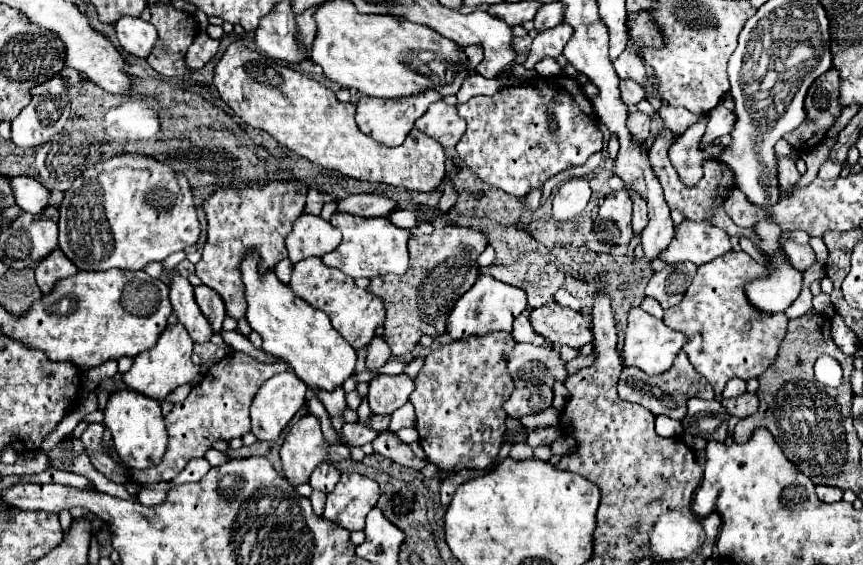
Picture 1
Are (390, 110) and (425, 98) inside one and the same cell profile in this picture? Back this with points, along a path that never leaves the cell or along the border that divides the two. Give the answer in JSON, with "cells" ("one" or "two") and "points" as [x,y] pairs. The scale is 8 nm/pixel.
{"cells":"one","points":[[395,108]]}

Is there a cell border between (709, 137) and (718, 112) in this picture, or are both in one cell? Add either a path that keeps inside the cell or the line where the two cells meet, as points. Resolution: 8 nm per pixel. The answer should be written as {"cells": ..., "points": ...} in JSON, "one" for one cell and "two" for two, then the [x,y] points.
{"cells":"one","points":[[718,125]]}

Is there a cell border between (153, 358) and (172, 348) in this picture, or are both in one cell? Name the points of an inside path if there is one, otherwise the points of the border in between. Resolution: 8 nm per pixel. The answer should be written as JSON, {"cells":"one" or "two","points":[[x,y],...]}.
{"cells":"one","points":[[162,355]]}

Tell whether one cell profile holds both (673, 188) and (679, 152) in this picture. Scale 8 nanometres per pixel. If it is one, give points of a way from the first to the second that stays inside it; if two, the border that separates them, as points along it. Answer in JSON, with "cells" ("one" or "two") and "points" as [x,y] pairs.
{"cells":"two","points":[[679,134],[678,140],[674,141],[674,144],[670,147],[669,156],[682,181],[686,185],[694,185]]}

